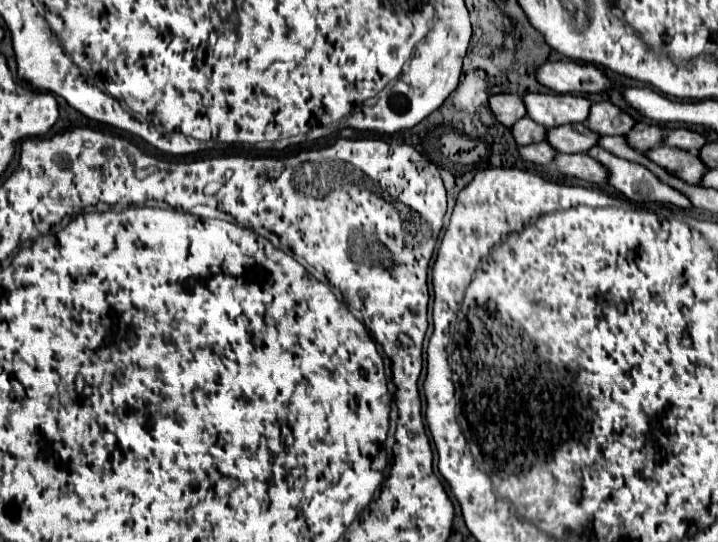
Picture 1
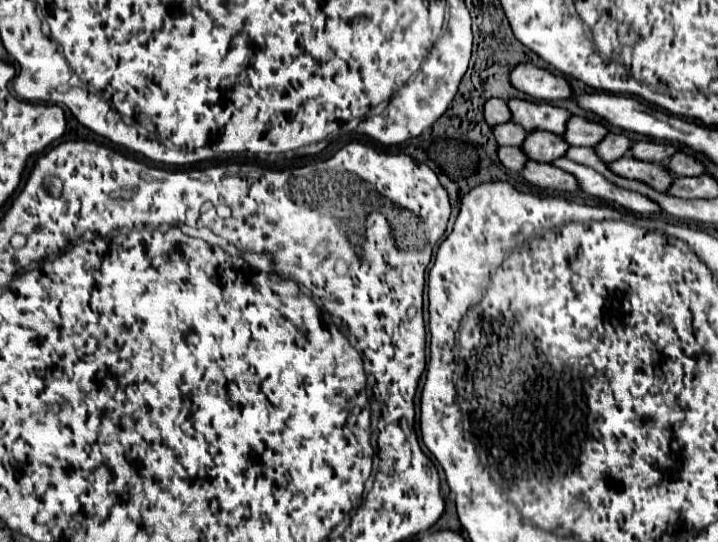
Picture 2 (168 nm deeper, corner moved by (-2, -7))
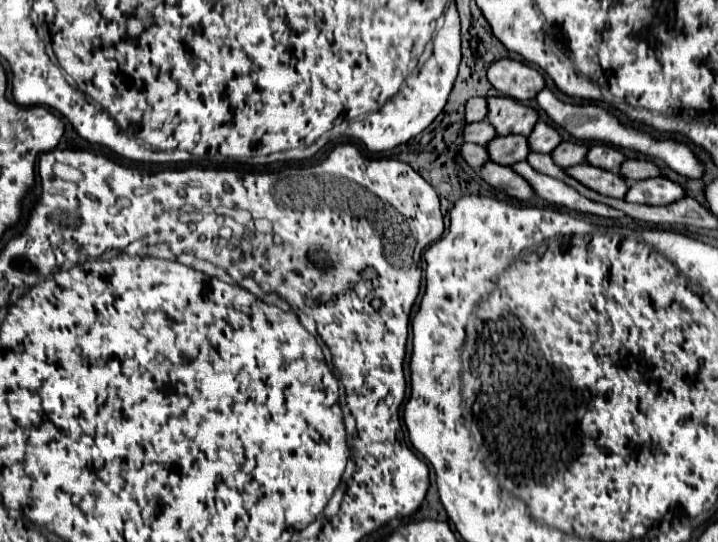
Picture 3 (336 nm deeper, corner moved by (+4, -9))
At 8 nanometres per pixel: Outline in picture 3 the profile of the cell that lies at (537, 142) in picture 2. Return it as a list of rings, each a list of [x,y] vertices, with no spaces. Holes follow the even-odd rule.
[[[506,135],[506,137],[494,137],[486,145],[490,161],[498,165],[512,165],[516,161],[524,161],[524,157],[530,153],[526,137],[520,135]]]

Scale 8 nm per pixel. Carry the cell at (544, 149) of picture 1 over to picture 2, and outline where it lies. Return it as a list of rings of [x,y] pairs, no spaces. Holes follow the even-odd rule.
[[[500,147],[498,157],[500,157],[502,165],[512,171],[522,171],[522,167],[526,167],[526,163],[528,163],[528,157],[520,147]]]

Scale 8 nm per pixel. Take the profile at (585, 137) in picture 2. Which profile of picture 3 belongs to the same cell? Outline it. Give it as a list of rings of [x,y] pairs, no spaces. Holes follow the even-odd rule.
[[[538,121],[532,129],[532,133],[528,135],[528,147],[530,151],[536,151],[536,153],[550,153],[558,143],[562,141],[558,129],[554,129],[552,125],[544,123],[544,121]]]

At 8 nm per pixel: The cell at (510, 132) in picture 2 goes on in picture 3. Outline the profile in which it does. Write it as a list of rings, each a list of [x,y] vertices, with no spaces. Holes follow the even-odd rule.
[[[486,121],[466,123],[466,125],[464,125],[464,141],[468,141],[468,143],[486,145],[492,137],[496,137],[496,131],[494,131],[492,125],[488,125]]]

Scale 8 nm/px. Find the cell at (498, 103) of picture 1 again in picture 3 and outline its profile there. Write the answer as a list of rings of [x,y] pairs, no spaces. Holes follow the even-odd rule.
[[[472,97],[472,99],[466,101],[466,121],[468,121],[468,123],[486,119],[486,113],[488,113],[486,99],[482,99],[482,97]]]

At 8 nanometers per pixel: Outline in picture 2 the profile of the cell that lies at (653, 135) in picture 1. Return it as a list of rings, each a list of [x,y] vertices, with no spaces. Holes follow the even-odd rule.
[[[610,133],[602,143],[598,143],[598,155],[606,159],[606,163],[612,163],[614,159],[624,157],[632,147],[632,141],[622,133]]]

